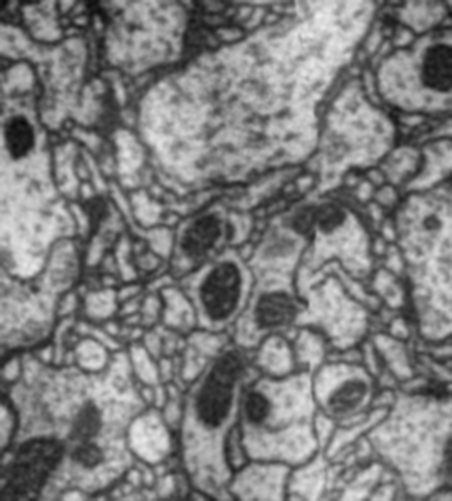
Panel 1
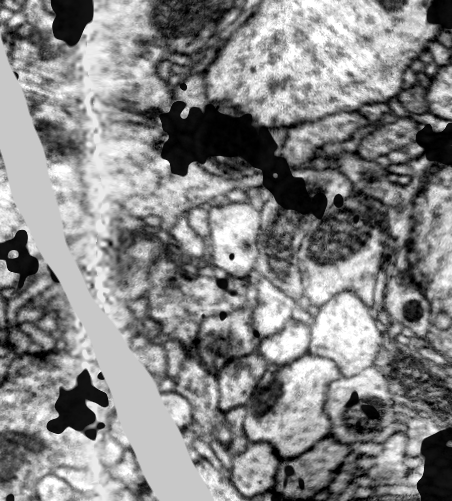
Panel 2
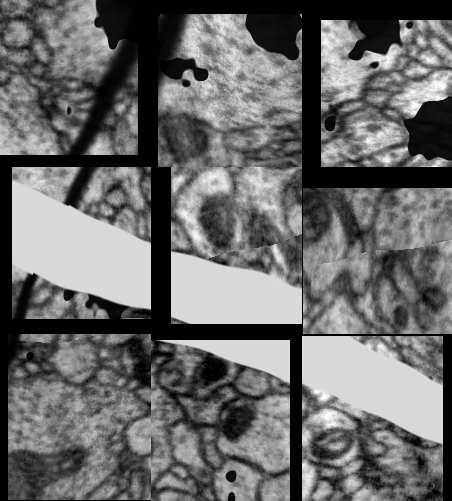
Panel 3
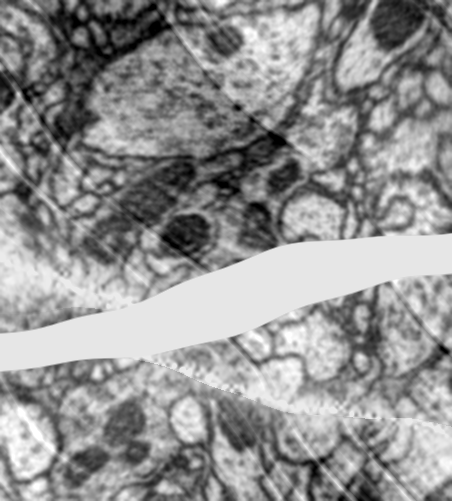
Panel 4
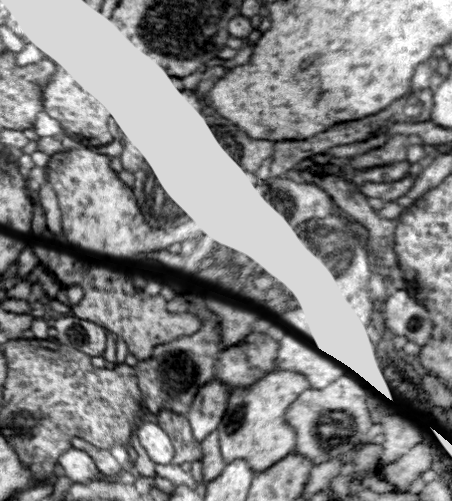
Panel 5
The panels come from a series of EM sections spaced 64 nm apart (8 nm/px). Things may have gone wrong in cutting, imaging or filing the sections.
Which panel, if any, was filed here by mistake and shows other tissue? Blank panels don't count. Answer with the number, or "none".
none

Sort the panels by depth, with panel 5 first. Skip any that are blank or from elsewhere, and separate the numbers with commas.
5, 2, 3, 1, 4

